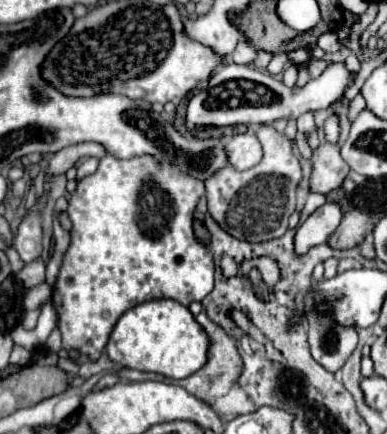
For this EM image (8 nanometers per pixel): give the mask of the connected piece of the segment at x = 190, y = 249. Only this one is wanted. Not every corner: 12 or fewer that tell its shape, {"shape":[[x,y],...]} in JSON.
{"shape":[[103,157],[69,199],[53,289],[65,349],[213,289],[205,183]]}

